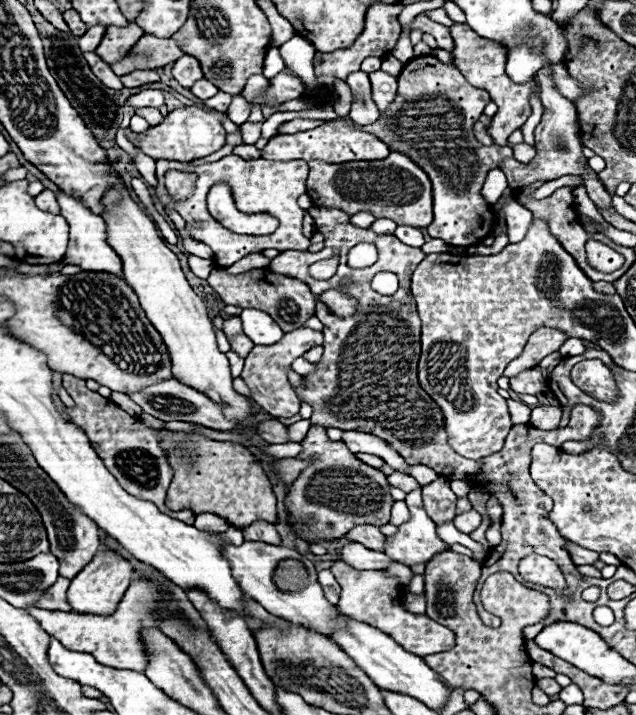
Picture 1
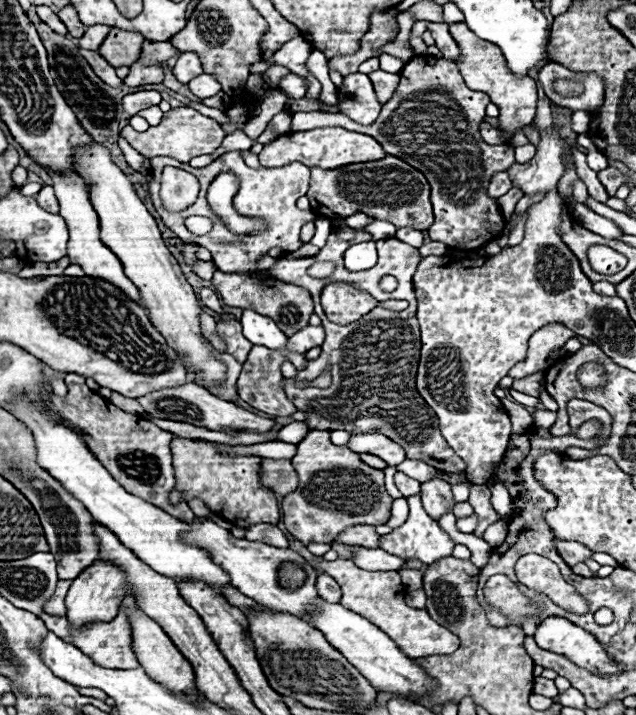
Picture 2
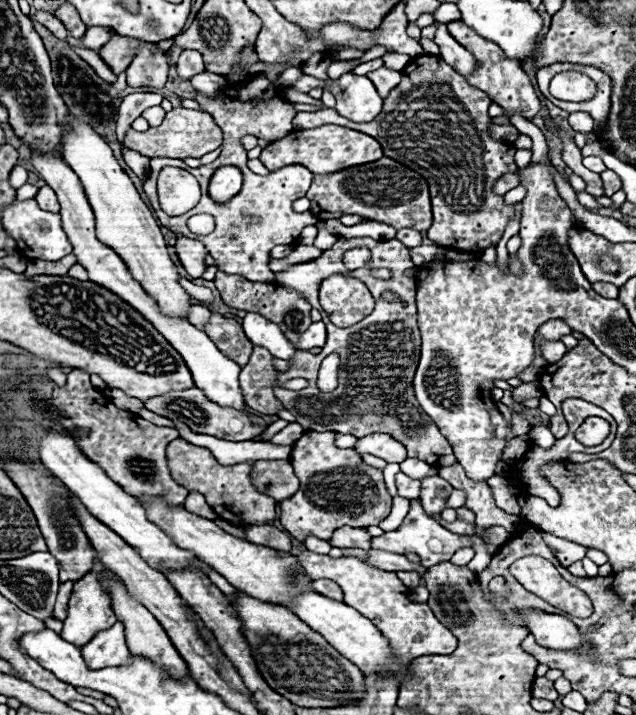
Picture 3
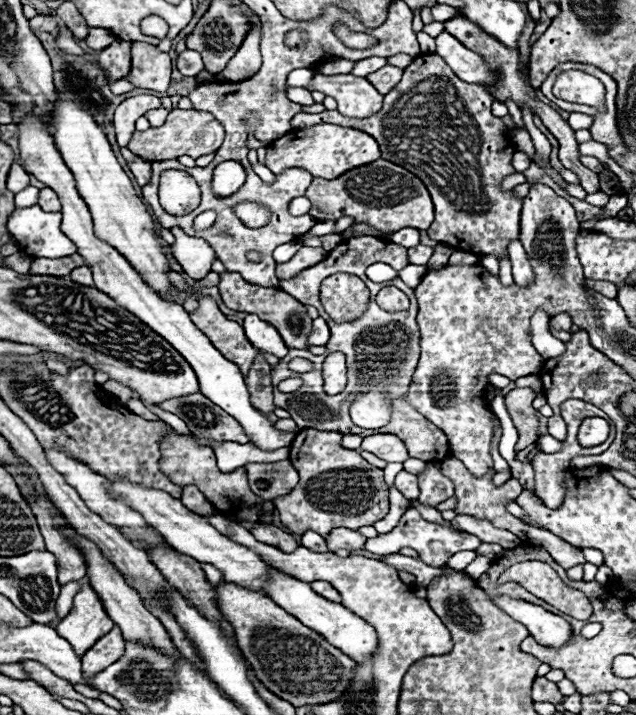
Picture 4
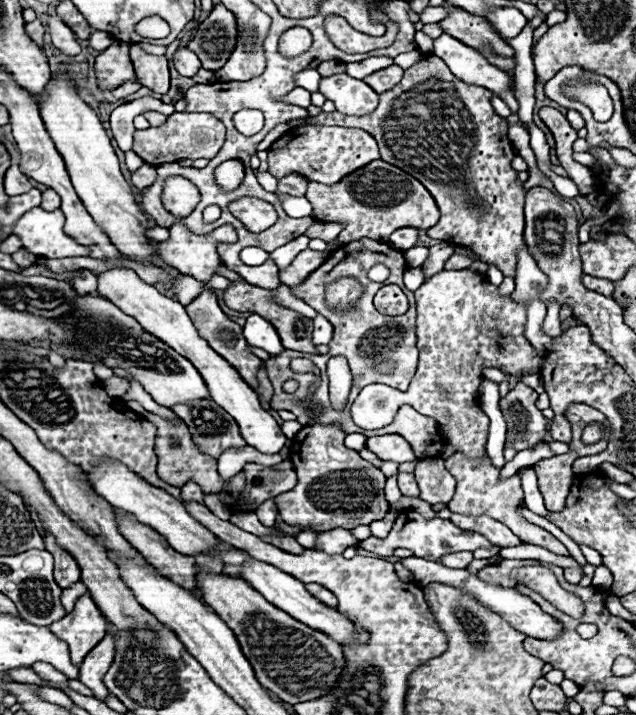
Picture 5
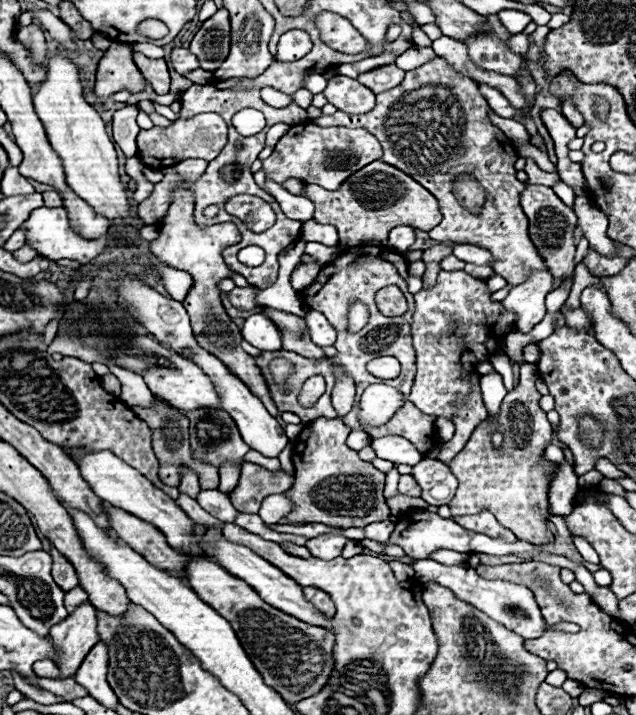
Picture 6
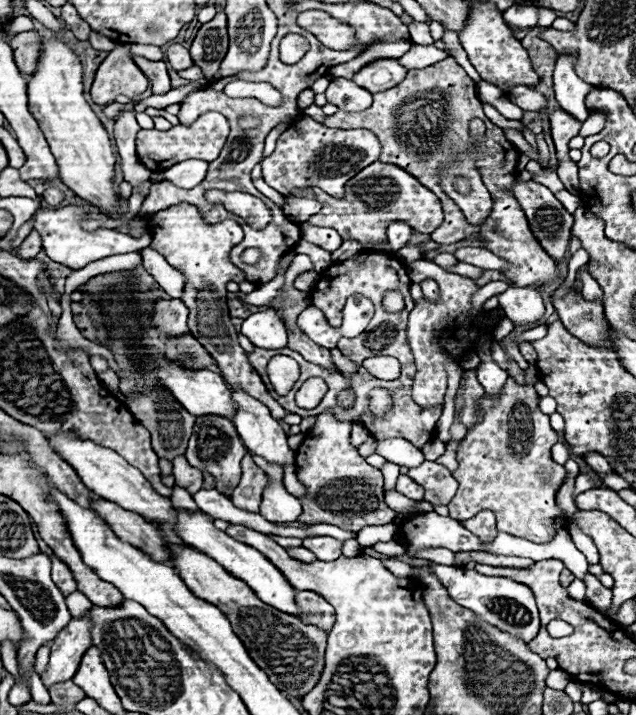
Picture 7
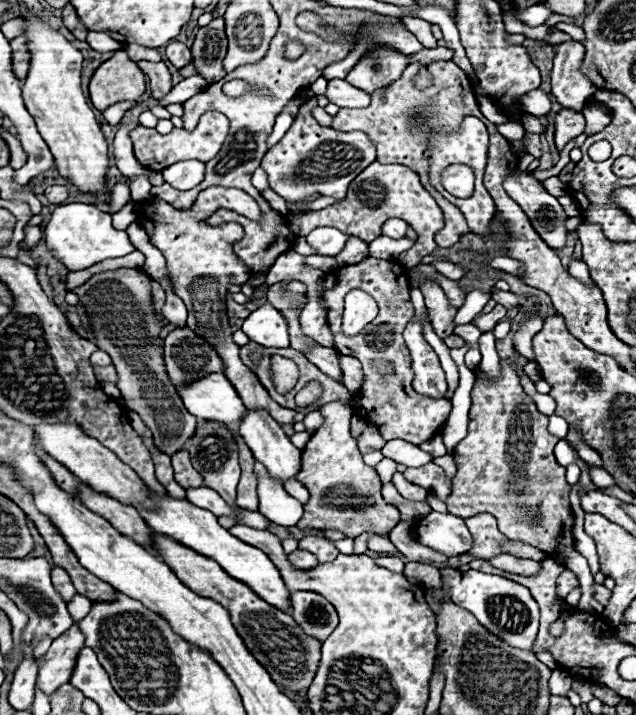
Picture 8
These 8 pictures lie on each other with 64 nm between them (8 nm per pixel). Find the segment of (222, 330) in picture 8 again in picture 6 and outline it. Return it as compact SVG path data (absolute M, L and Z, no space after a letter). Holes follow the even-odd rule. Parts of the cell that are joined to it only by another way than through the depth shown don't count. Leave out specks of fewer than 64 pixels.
M180 188L174 192L174 202L170 204L166 216L162 218L162 222L158 226L158 238L150 242L150 252L154 252L168 266L184 270L192 276L194 286L190 288L190 292L182 304L190 314L192 330L194 330L198 344L204 350L212 352L218 360L222 360L222 364L234 376L238 376L252 390L252 394L256 398L262 400L262 404L266 406L266 410L272 416L280 416L280 410L276 408L276 404L270 398L268 386L266 386L258 366L254 364L254 358L240 348L240 342L242 342L240 328L230 320L230 316L226 314L226 310L222 306L222 298L220 298L220 294L222 294L218 288L220 280L230 278L234 274L234 270L228 268L228 264L224 262L222 252L224 252L224 248L238 244L240 240L242 240L242 236L240 236L236 224L232 224L232 222L224 222L224 224L208 226L208 228L196 226L196 222L194 222L194 198L188 190ZM232 196L226 200L226 212L240 218L252 232L264 232L276 222L276 214L270 204L258 196Z

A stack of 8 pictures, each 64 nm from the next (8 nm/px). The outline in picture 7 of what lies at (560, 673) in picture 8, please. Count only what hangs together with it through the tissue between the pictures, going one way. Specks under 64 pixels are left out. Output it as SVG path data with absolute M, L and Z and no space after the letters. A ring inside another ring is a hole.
M552 670L546 678L546 684L552 690L564 690L568 686L568 682L572 682L572 676L568 676L564 670Z

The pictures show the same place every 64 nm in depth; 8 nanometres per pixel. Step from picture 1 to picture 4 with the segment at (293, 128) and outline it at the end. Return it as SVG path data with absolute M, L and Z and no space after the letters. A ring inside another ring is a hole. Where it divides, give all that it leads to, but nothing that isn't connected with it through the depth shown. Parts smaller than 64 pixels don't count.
M422 54L404 70L400 84L384 96L384 104L380 112L364 120L342 116L338 114L338 110L324 110L320 114L300 112L300 116L294 116L290 124L292 128L335 124L344 128L360 128L362 132L368 132L380 144L380 152L384 160L400 164L402 168L408 168L408 172L424 180L436 208L436 220L428 228L428 236L432 240L438 240L448 246L468 250L474 254L482 254L482 256L492 254L496 258L502 258L502 254L508 254L508 244L518 240L522 198L514 198L512 190L502 188L502 180L516 172L510 164L516 148L512 148L512 142L506 136L508 126L502 122L502 118L492 116L492 110L490 110L492 102L494 102L494 96L486 88L478 84L462 82L458 76L454 76L454 72L448 68L448 64L440 56Z

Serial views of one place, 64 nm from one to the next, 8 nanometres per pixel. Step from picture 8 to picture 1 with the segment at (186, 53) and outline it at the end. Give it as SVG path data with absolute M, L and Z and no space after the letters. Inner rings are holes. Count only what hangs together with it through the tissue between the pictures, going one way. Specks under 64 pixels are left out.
M184 54L182 58L176 60L176 64L172 68L172 76L178 80L180 86L190 88L196 80L202 78L202 70L200 70L200 64L198 64L198 60L194 56Z

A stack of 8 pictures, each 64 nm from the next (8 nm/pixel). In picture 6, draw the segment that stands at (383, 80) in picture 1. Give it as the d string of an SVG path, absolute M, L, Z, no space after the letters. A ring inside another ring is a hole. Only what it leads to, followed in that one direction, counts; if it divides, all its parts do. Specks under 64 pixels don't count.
M386 64L360 74L358 80L366 88L372 88L372 92L380 94L380 92L386 92L388 88L396 88L404 80L404 70L400 70L396 64Z

